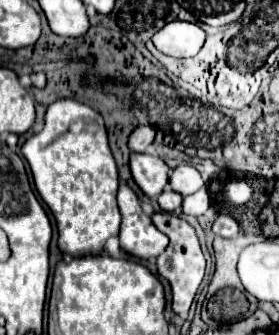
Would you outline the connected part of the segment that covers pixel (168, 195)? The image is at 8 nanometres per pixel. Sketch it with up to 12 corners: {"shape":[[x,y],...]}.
{"shape":[[170,186],[158,196],[164,212],[174,214],[182,208],[182,196]]}

